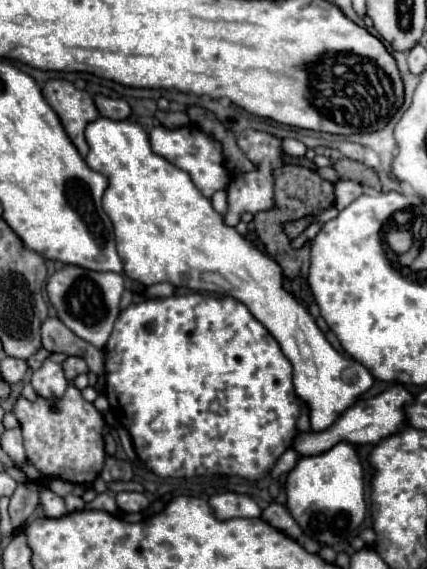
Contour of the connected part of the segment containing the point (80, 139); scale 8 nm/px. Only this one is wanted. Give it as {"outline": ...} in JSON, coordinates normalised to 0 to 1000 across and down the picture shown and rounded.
{"outline":[[[122,139],[103,149],[103,174],[141,206],[159,241],[178,255],[192,276],[206,272],[206,251],[197,244],[201,216],[234,206],[220,174],[206,160],[178,156],[155,139]]]}

